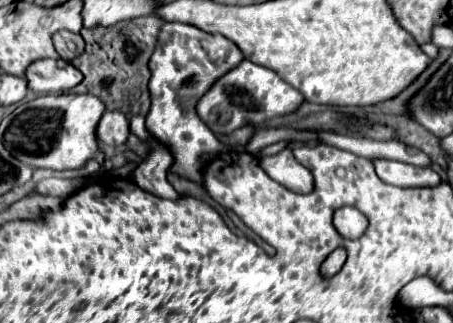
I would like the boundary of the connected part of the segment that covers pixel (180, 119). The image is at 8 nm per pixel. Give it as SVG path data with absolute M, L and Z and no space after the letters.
M165 23L159 45L149 61L151 69L151 109L147 113L147 131L155 141L165 145L174 158L171 171L203 186L201 157L221 155L225 145L195 113L195 101L219 79L243 61L239 47L219 33L207 33L187 23Z

